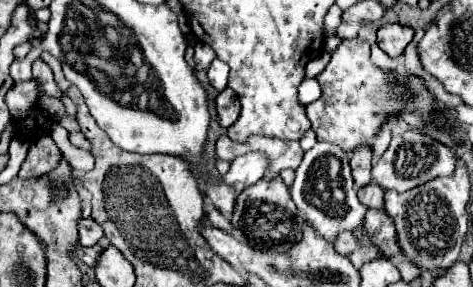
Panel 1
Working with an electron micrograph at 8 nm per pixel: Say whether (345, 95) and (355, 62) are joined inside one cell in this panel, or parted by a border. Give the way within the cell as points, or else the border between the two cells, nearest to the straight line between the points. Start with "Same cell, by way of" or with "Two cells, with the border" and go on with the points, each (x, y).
Same cell, by way of (351, 79)

